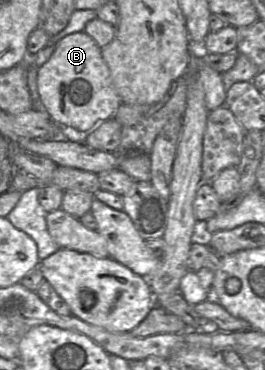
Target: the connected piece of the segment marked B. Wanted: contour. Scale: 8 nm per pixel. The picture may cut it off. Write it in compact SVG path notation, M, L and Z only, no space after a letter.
M84 31L69 34L55 44L51 57L38 68L37 88L40 100L54 122L82 132L114 117L122 104L111 80L101 48Z

